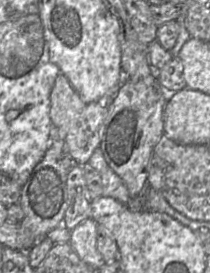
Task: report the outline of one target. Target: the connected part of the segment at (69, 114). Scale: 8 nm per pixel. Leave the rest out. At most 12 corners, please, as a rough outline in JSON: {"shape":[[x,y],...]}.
{"shape":[[64,74],[50,119],[76,165],[100,146],[113,98],[86,103]]}

